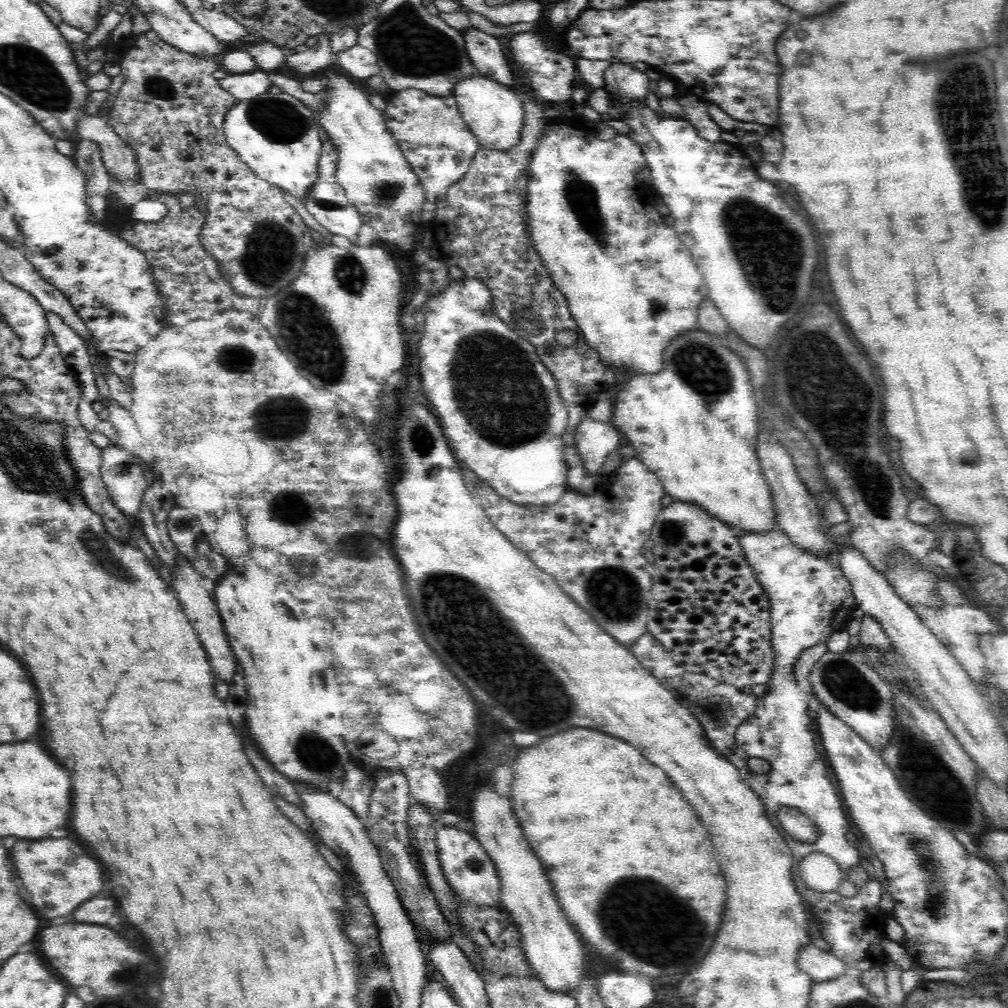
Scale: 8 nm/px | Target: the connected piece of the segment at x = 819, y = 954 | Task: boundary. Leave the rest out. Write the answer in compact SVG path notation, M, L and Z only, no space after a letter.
M812 943L802 947L797 956L797 965L802 972L809 974L814 982L832 980L845 973L847 964Z

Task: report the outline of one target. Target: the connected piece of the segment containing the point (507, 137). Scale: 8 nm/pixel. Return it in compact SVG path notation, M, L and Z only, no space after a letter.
M476 74L458 79L453 88L453 96L460 116L469 130L476 135L482 148L508 150L519 143L525 119L522 94L512 87L496 83L490 77Z

